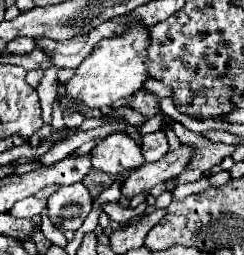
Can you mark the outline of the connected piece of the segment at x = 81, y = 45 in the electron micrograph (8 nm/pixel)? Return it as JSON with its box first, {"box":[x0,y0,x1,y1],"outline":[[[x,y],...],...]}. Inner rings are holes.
{"box":[33,20,127,68],"outline":[[[119,20],[103,22],[101,26],[93,28],[87,34],[81,34],[71,40],[51,40],[51,38],[33,38],[37,42],[37,48],[43,50],[47,56],[51,56],[51,64],[57,68],[75,68],[91,50],[93,46],[109,36],[117,36],[127,32],[127,26]]]}

